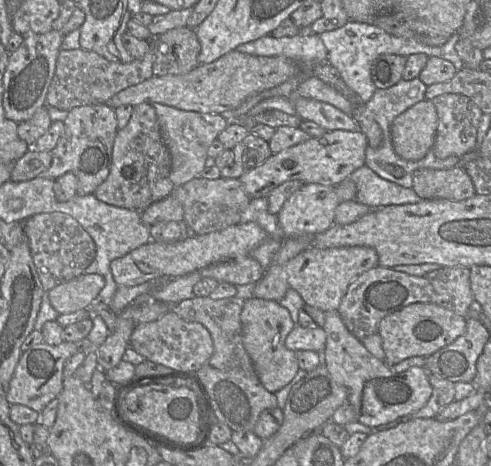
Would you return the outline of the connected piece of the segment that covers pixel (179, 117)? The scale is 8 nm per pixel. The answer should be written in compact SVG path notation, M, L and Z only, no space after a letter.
M153 103L152 106L157 114L163 142L171 155L170 179L175 187L180 187L188 181L200 177L206 167L208 148L231 121L227 115L222 114L185 111L160 103Z

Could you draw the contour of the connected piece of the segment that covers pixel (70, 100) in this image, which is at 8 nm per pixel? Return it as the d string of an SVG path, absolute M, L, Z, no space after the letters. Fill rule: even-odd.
M154 37L150 39L151 48L146 54L130 63L109 61L93 51L82 48L61 49L57 57L54 76L46 95L46 105L70 111L79 106L105 104L122 90L151 78L154 76L153 63L155 61L152 40Z

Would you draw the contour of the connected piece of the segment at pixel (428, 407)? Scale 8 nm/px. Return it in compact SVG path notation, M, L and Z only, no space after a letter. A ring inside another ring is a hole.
M428 373L428 379L432 388L428 402L421 409L399 417L400 423L417 418L434 418L442 408L455 400L455 383L432 373Z

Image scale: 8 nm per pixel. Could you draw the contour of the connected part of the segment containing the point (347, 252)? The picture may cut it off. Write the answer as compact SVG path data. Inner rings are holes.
M371 247L307 248L286 264L289 288L303 298L306 305L322 311L337 311L349 285L362 273L378 265L378 255Z

